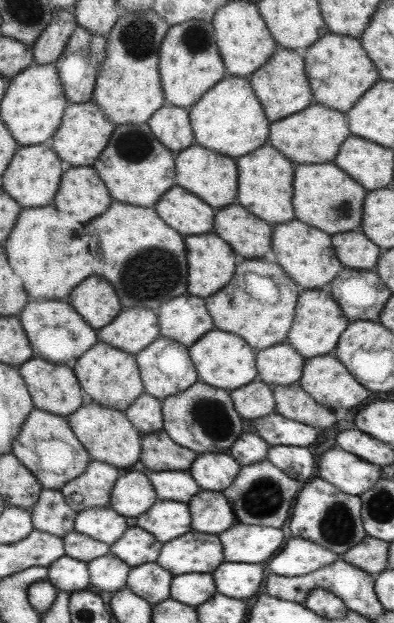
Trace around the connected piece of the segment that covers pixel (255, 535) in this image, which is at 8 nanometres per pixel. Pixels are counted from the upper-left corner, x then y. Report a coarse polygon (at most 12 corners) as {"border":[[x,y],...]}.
{"border":[[235,522],[218,539],[225,562],[261,565],[280,528]]}

